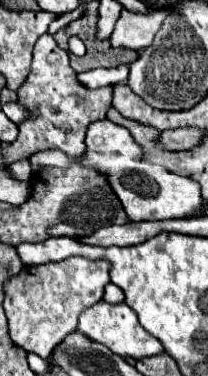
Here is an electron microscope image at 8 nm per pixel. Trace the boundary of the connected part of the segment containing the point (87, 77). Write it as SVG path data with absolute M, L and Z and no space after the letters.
M128 65L112 67L112 69L92 69L78 73L78 81L86 85L88 89L98 89L98 87L108 87L108 85L118 85L128 81Z

